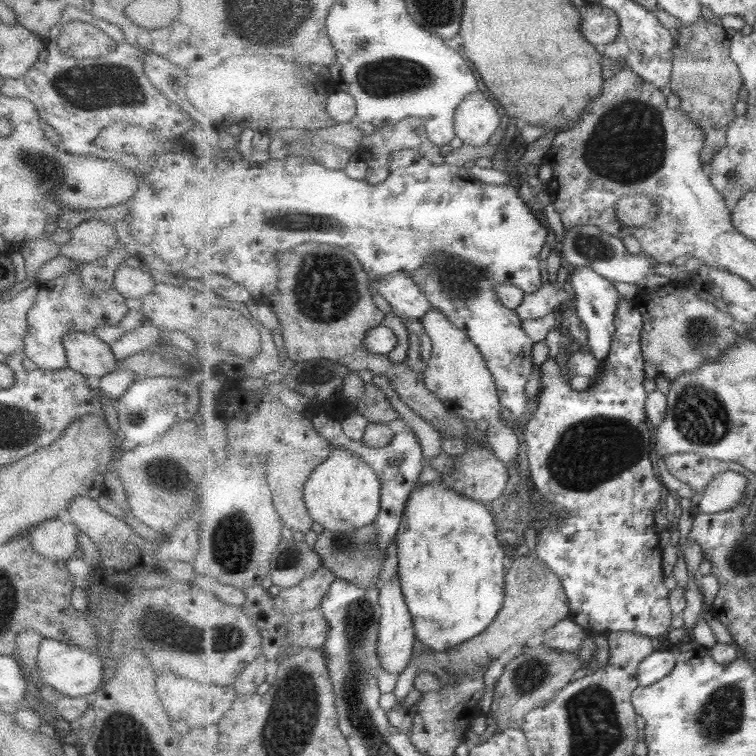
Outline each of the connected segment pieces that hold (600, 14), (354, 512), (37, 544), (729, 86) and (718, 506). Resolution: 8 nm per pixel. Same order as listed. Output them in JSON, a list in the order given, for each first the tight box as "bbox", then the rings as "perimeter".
[{"bbox":[582,5,621,46],"perimeter":[[[588,5],[583,11],[582,32],[595,46],[606,46],[617,40],[621,32],[617,14],[601,5]]]},{"bbox":[304,447,382,533],"perimeter":[[[336,447],[306,482],[304,499],[315,522],[326,531],[353,533],[376,522],[382,509],[382,482],[361,455]]]},{"bbox":[26,515,78,563],"perimeter":[[[63,515],[34,525],[26,534],[36,554],[65,563],[76,553],[78,532],[78,527]]]},{"bbox":[671,16,744,164],"perimeter":[[[703,16],[693,26],[682,26],[674,35],[674,68],[671,91],[680,99],[679,109],[697,122],[706,135],[702,150],[703,164],[709,164],[713,157],[727,145],[731,124],[737,120],[735,104],[739,102],[744,79],[739,66],[731,55],[731,37],[723,26],[716,26]]]},{"bbox":[697,471,747,514],"perimeter":[[[727,471],[717,474],[713,482],[702,493],[702,499],[697,507],[705,514],[715,514],[741,505],[745,499],[745,487],[747,477],[735,471]]]}]

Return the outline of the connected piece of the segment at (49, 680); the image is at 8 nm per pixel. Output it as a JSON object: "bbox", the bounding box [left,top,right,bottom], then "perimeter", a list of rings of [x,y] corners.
{"bbox":[34,638,103,697],"perimeter":[[[42,638],[38,646],[34,675],[39,685],[47,685],[51,689],[70,697],[83,697],[103,686],[102,663],[102,654],[91,653],[87,649],[69,645],[63,641]]]}

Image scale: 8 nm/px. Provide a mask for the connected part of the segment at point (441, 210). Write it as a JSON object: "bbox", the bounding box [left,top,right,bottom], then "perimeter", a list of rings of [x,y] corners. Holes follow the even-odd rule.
{"bbox":[123,143,547,428],"perimeter":[[[208,143],[202,148],[198,148],[193,152],[187,150],[167,151],[156,157],[156,164],[152,166],[148,173],[144,175],[143,180],[140,181],[137,191],[129,198],[123,205],[127,208],[129,216],[128,233],[132,236],[132,243],[137,242],[147,246],[155,254],[161,256],[163,261],[170,262],[179,267],[183,276],[187,279],[198,279],[205,275],[223,275],[243,286],[246,286],[252,291],[271,290],[274,285],[277,285],[279,280],[279,261],[277,254],[283,250],[291,250],[293,246],[301,246],[307,242],[321,242],[321,244],[331,244],[347,248],[357,256],[372,280],[379,277],[386,277],[393,273],[407,273],[415,279],[419,288],[427,295],[433,309],[439,309],[441,313],[447,315],[447,318],[463,330],[464,333],[471,338],[471,341],[481,349],[487,367],[491,369],[493,377],[495,377],[495,384],[497,385],[497,393],[499,393],[499,400],[503,407],[507,407],[510,412],[510,423],[516,428],[514,420],[524,416],[525,412],[529,410],[529,398],[525,394],[525,384],[531,378],[533,372],[533,360],[531,359],[531,350],[533,350],[533,343],[535,343],[523,328],[522,318],[519,316],[517,310],[511,310],[506,307],[502,299],[499,298],[498,291],[495,287],[499,283],[509,281],[527,293],[537,292],[543,284],[543,276],[539,272],[539,254],[545,248],[547,242],[547,230],[543,224],[537,220],[537,216],[529,210],[529,206],[519,198],[517,187],[512,185],[511,180],[505,182],[503,185],[488,184],[481,182],[481,180],[473,180],[469,177],[467,171],[461,167],[451,166],[449,164],[435,165],[430,161],[423,151],[417,149],[403,149],[391,153],[391,174],[390,177],[380,184],[372,184],[366,179],[356,180],[349,178],[343,170],[331,170],[330,167],[323,166],[317,162],[304,161],[299,156],[284,156],[280,158],[272,158],[267,162],[255,164],[241,156],[238,148],[232,144],[221,143],[214,145]],[[311,222],[323,222],[323,228],[311,228]]]}

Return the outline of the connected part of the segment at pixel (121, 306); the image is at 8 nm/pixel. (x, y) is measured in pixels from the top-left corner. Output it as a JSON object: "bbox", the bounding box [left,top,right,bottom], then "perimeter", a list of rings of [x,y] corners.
{"bbox":[23,269,127,370],"perimeter":[[[73,269],[57,278],[39,282],[35,302],[26,314],[27,333],[23,340],[23,354],[37,369],[57,370],[67,366],[62,337],[67,332],[92,334],[93,328],[105,324],[117,325],[127,314],[124,298],[113,287],[103,291],[85,291],[79,277],[80,269]]]}

